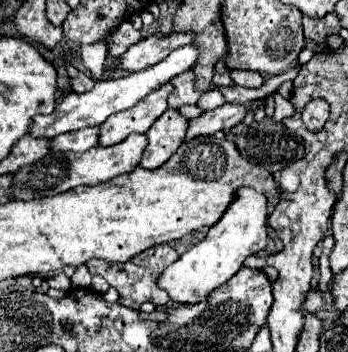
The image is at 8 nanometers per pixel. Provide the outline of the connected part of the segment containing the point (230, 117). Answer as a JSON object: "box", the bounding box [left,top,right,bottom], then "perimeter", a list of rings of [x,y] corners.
{"box":[186,100,266,140],"perimeter":[[[252,100],[248,104],[228,102],[228,104],[220,106],[220,108],[208,110],[202,116],[190,120],[186,140],[194,138],[194,136],[212,136],[212,134],[216,134],[220,130],[230,130],[238,122],[242,122],[242,118],[246,116],[248,110],[256,112],[258,108],[264,108],[264,104],[266,104],[266,100]]]}

